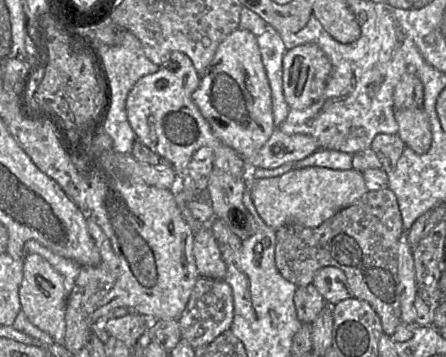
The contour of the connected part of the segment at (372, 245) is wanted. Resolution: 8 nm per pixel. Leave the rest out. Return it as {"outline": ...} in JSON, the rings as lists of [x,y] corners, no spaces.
{"outline":[[[389,188],[367,191],[350,206],[340,210],[314,228],[288,224],[275,230],[275,264],[280,274],[297,287],[312,284],[317,271],[325,267],[338,268],[347,278],[353,298],[371,305],[381,320],[384,335],[392,336],[401,324],[402,285],[398,277],[397,249],[401,236],[407,231],[403,227],[397,198]]]}

